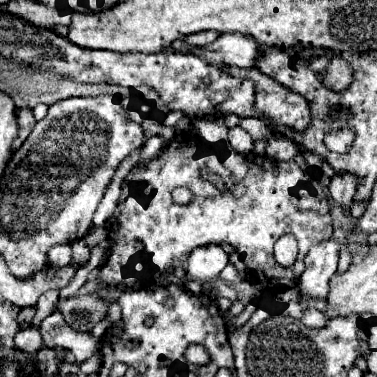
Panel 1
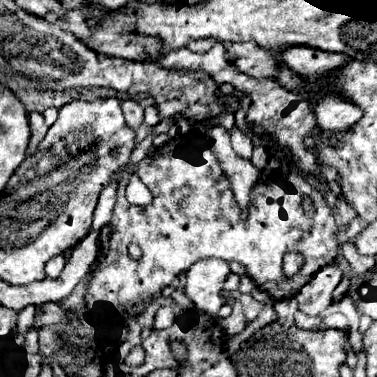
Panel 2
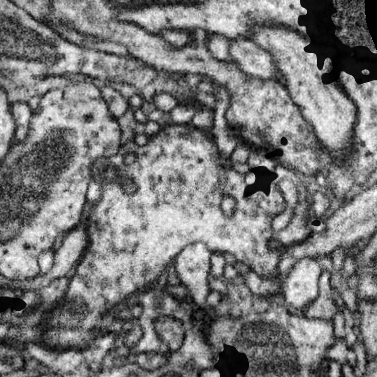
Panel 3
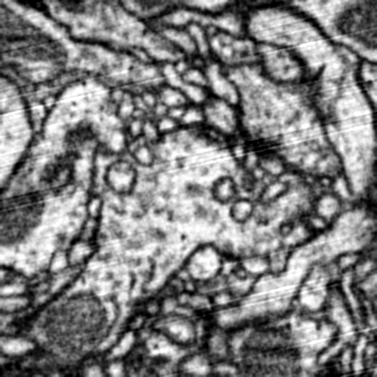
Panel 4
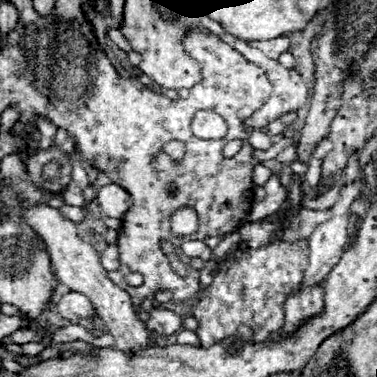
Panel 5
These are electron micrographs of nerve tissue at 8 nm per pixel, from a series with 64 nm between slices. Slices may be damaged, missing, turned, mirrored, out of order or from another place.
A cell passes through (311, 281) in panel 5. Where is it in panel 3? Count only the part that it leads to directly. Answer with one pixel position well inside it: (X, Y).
(219, 46)

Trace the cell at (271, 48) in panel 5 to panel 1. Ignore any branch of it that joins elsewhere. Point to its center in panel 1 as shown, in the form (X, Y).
(25, 117)

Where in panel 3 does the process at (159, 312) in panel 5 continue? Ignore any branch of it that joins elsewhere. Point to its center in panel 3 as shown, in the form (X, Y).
(320, 203)

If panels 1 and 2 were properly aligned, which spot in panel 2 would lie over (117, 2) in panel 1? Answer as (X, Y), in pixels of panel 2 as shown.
(136, 11)

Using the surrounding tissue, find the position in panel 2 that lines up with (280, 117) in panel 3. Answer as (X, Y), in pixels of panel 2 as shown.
(291, 121)

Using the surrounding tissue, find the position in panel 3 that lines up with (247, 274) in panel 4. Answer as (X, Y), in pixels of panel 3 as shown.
(235, 273)

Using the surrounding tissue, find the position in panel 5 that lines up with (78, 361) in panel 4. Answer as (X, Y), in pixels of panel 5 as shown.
(26, 69)

